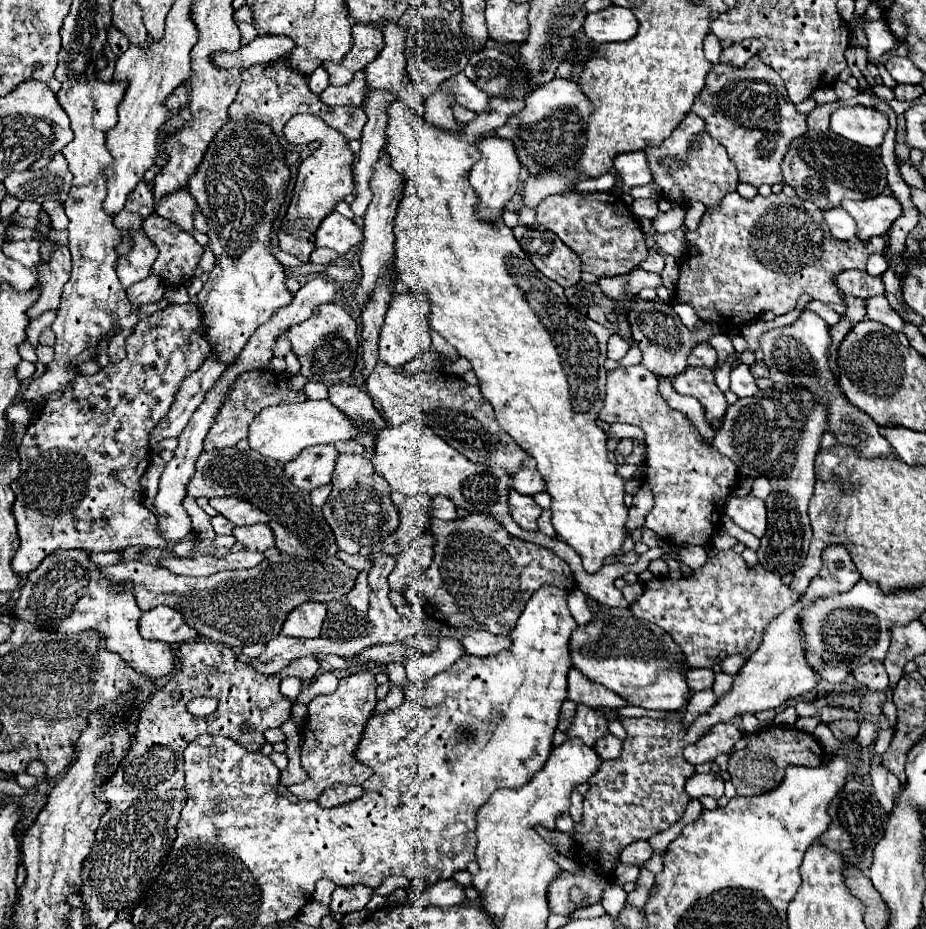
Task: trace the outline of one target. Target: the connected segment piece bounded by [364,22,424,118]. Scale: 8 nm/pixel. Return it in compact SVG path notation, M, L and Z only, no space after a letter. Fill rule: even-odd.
M396 22L384 24L384 50L374 62L364 68L366 86L370 90L392 92L398 102L404 102L420 118L424 116L424 98L416 92L410 76L406 76L406 58L402 46L406 42L406 30Z

